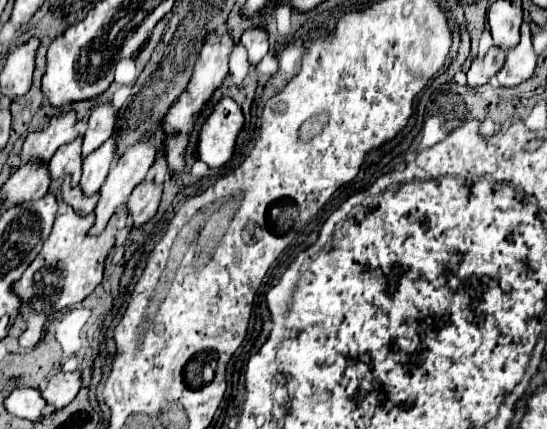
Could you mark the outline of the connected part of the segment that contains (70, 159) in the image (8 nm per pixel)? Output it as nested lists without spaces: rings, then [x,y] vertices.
[[[76,137],[72,143],[62,145],[54,157],[48,161],[48,173],[52,179],[64,179],[70,175],[73,186],[80,182],[80,171],[82,171],[82,159],[80,159],[80,147],[82,137]]]

